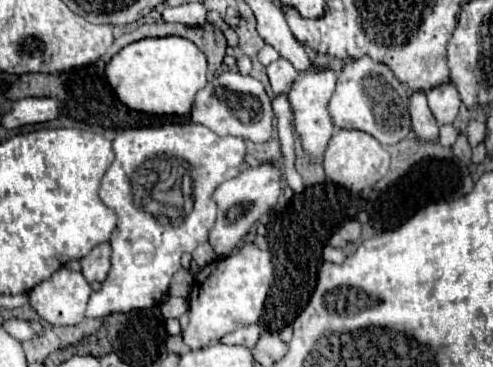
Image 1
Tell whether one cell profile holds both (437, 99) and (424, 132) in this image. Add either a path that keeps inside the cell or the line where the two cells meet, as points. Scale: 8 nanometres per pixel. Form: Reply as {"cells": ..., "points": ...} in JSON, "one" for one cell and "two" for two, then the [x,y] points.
{"cells":"two","points":[[426,92],[428,106],[430,107],[430,110],[432,111],[432,114],[434,114],[434,118],[436,118],[439,125]]}

